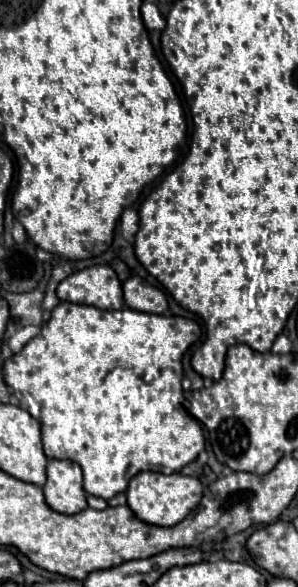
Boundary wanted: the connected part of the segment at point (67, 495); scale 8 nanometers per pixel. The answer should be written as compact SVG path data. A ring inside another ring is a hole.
M52 459L46 465L46 483L44 483L44 499L46 503L66 515L80 513L86 509L86 493L82 487L82 471L76 463Z

